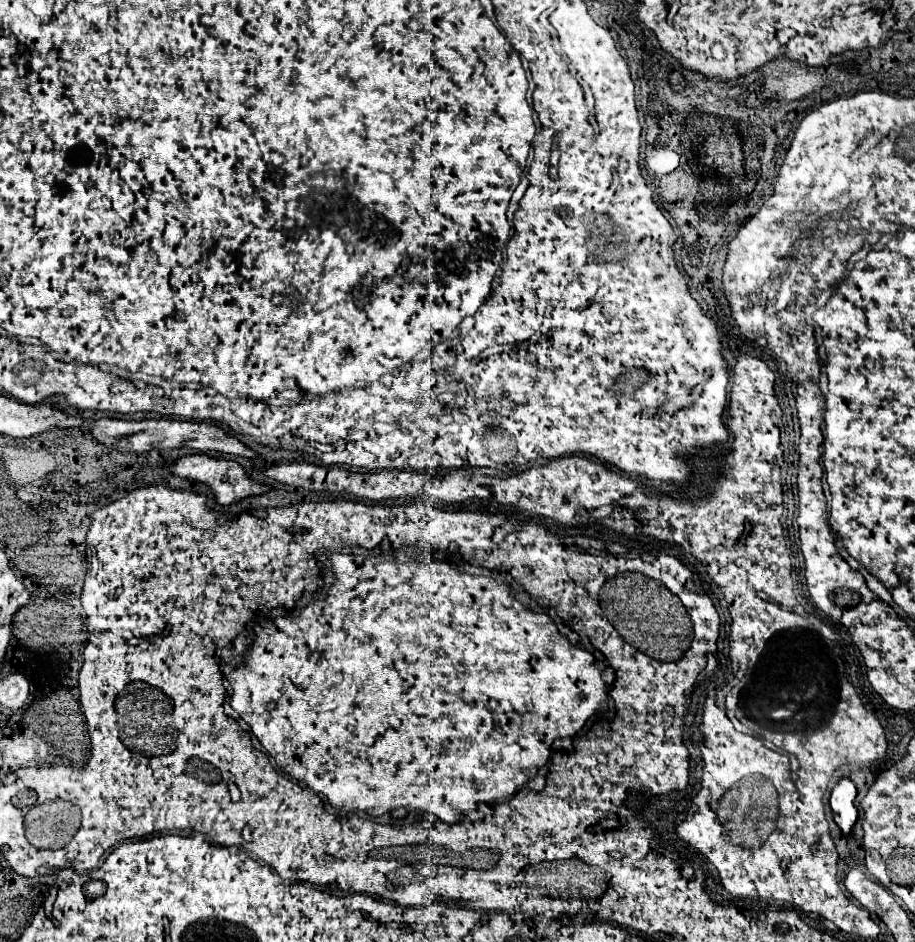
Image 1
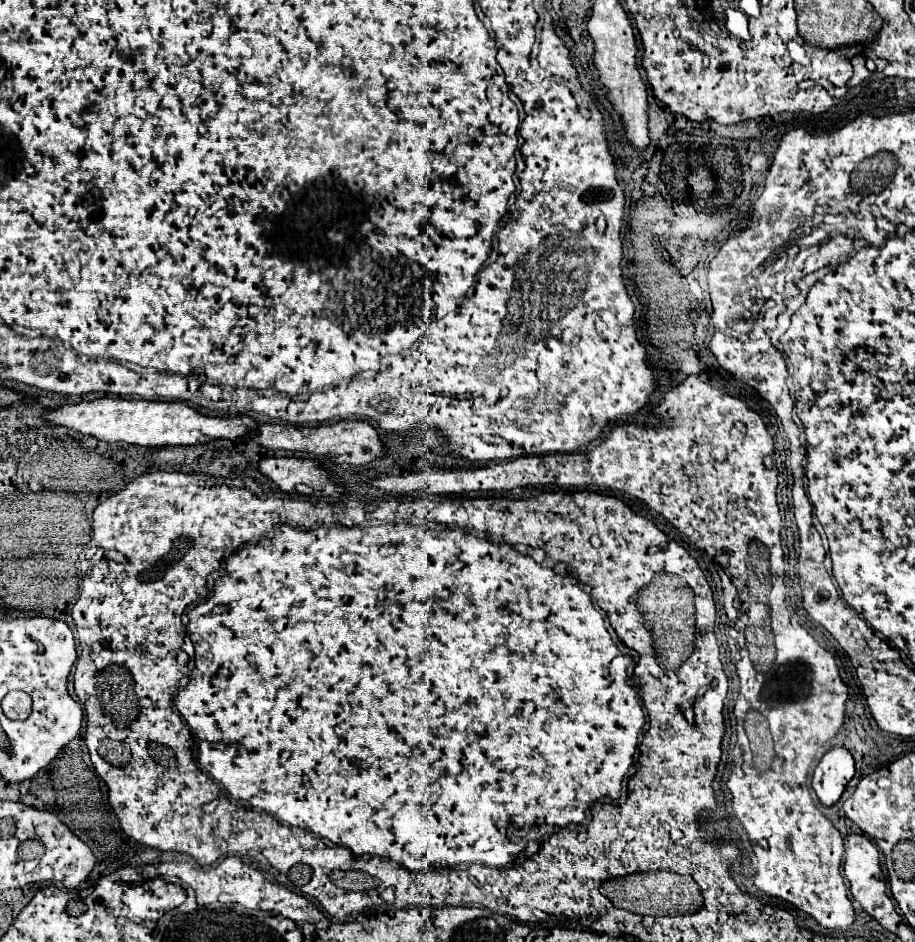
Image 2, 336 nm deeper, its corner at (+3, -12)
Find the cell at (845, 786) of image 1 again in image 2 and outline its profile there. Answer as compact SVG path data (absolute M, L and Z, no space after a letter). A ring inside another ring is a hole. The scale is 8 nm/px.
M830 749L814 769L812 787L824 807L832 807L846 791L848 781L854 777L854 759L842 749Z

